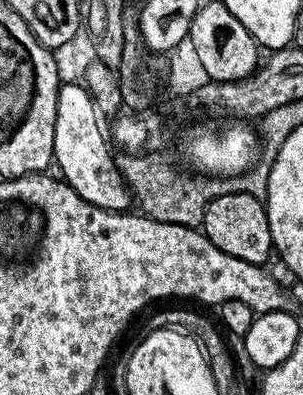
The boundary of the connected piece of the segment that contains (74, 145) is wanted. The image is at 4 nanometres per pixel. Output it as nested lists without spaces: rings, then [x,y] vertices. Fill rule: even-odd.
[[[61,82],[57,121],[54,123],[54,167],[61,171],[59,174],[63,182],[69,183],[78,197],[90,201],[90,205],[107,211],[127,212],[134,203],[132,193],[128,190],[128,181],[123,170],[117,164],[116,167],[112,164],[113,148],[105,128],[104,131],[100,128],[100,122],[102,119],[96,110],[96,103],[83,82]]]

